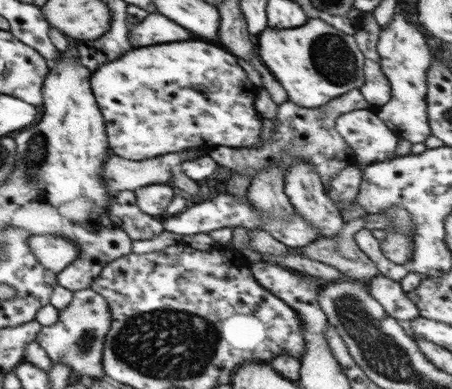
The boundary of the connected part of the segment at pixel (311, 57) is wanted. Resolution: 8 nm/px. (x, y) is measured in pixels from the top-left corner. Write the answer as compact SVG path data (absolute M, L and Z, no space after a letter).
M318 18L306 19L305 24L283 30L265 28L257 36L255 53L263 60L263 65L287 93L287 101L302 108L320 108L327 102L351 90L359 89L364 83L364 57L357 49L353 36L329 26Z

